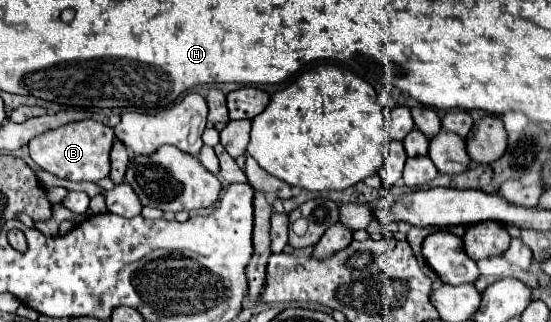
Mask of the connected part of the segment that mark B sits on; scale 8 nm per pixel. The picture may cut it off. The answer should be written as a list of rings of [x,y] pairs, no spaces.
[[[83,119],[77,123],[67,123],[63,127],[51,129],[33,137],[29,141],[31,159],[47,173],[57,175],[69,181],[99,181],[109,175],[109,151],[113,145],[115,133],[111,127],[95,121]]]

